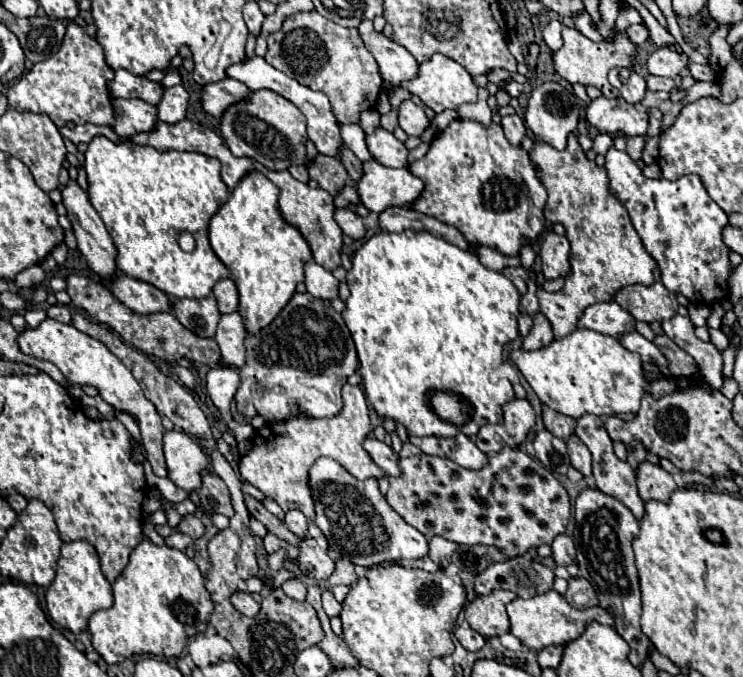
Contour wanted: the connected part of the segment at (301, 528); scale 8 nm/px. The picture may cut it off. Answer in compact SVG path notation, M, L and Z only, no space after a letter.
M288 511L284 521L292 533L304 535L304 537L308 535L308 519L304 515L300 515L300 511Z

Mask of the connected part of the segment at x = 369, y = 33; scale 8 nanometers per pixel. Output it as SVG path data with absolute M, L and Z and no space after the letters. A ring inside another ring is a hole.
M364 19L360 23L358 33L366 45L366 49L374 55L380 67L380 75L384 81L388 81L392 87L398 87L404 81L410 81L418 75L418 63L416 59L398 43L384 37L384 33L376 33L372 27L372 21Z

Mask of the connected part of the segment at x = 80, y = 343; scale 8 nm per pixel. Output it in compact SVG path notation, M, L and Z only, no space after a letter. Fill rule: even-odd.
M44 319L36 329L26 329L24 333L20 333L18 345L24 355L32 355L36 359L46 359L46 361L54 363L72 385L92 385L98 389L100 397L108 405L112 405L116 411L130 413L140 427L142 445L144 445L152 471L158 477L166 477L166 463L164 463L164 451L162 451L162 435L164 435L162 419L160 419L154 403L144 397L144 393L142 393L138 381L132 377L132 373L120 363L120 359L116 359L104 347L104 343L80 333L72 325L64 325L54 319Z

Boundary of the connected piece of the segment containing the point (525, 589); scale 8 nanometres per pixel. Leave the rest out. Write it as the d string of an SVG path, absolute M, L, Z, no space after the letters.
M516 557L506 563L494 563L476 577L476 593L488 595L494 589L514 591L522 599L552 591L554 571L532 557Z

